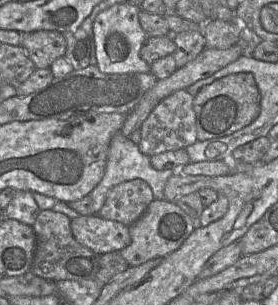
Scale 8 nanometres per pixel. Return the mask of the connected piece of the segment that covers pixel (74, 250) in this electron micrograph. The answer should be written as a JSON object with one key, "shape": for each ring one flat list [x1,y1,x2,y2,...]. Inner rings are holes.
{"shape":[[40,210,32,226,36,235,36,249,30,271,47,280,95,280,100,269,100,255,83,246,74,238,71,219,53,210]]}

